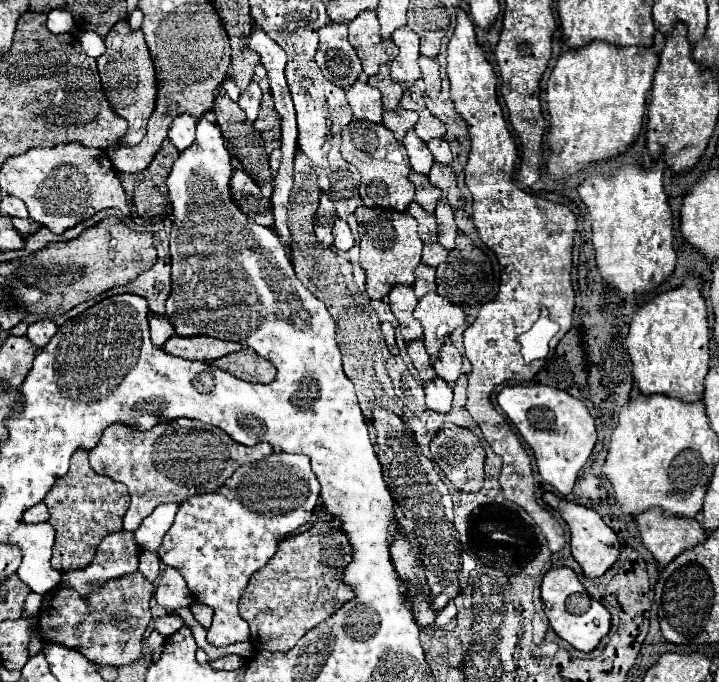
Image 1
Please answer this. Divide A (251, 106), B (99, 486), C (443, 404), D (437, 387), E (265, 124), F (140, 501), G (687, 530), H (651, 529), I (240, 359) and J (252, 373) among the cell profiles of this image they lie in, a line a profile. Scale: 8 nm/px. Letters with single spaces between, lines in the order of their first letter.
A
B
C D
E
F
G H
I J

